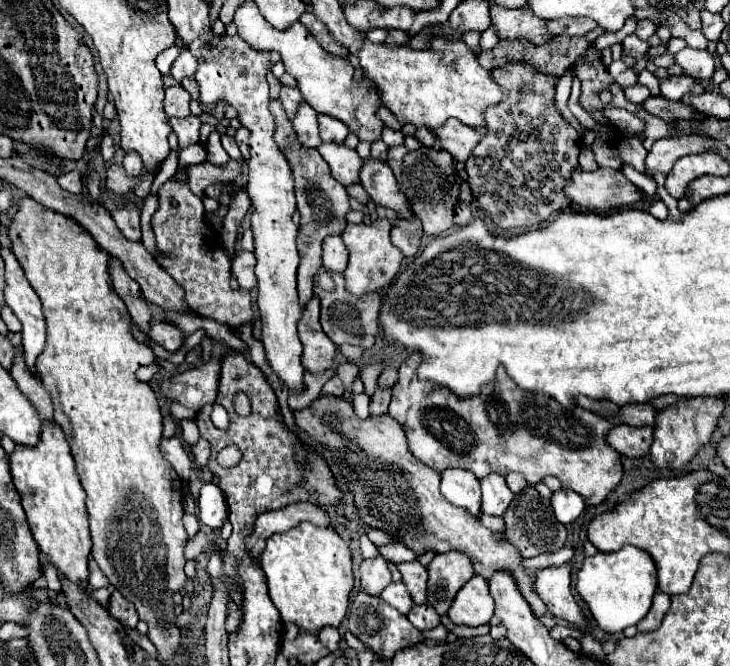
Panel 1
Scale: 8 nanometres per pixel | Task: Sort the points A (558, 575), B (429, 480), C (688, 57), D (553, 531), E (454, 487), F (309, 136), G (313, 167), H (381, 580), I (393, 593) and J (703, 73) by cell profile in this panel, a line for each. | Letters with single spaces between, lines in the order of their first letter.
A
B
C J
D
E
F
G
H
I

